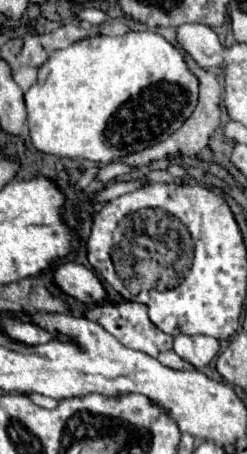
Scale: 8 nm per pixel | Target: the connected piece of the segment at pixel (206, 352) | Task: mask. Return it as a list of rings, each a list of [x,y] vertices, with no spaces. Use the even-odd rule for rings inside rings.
[[[179,334],[179,336],[175,336],[173,350],[185,362],[193,364],[195,368],[201,368],[201,366],[207,366],[215,358],[215,354],[219,352],[219,342],[215,338],[209,338],[209,336]]]

